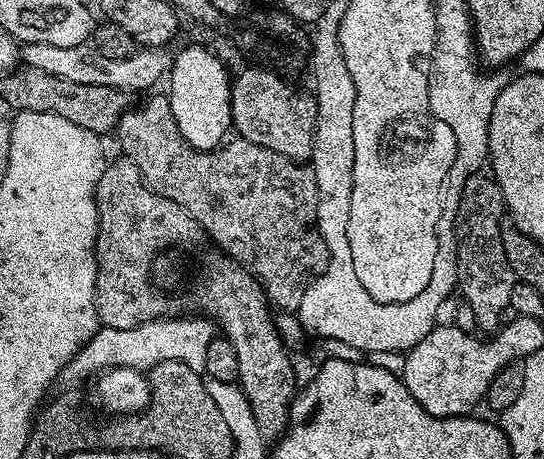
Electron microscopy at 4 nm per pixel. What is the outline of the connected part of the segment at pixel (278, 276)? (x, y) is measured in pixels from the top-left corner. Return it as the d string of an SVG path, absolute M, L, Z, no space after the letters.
M152 93L150 95L152 98L144 106L139 106L136 110L134 108L128 108L119 117L117 135L119 134L119 146L123 149L121 150L122 153L140 170L144 181L147 182L152 190L155 190L161 197L167 197L174 204L179 204L181 208L187 206L188 210L191 210L192 214L195 214L195 221L202 230L202 233L207 238L208 236L211 237L223 249L220 251L226 257L240 262L242 266L247 267L255 275L255 279L262 284L263 291L266 292L267 299L272 307L278 308L280 306L278 309L283 312L298 311L299 305L301 304L301 296L305 296L309 284L317 275L327 271L327 261L331 259L325 240L315 226L319 193L317 192L317 180L315 179L314 172L311 171L310 165L304 164L303 162L292 162L291 159L282 158L277 152L273 152L269 148L261 148L257 144L253 144L249 140L240 137L236 137L234 139L235 142L228 141L226 144L220 145L214 150L194 150L181 136L181 132L177 128L177 120L173 120L170 97L166 93L154 94Z

